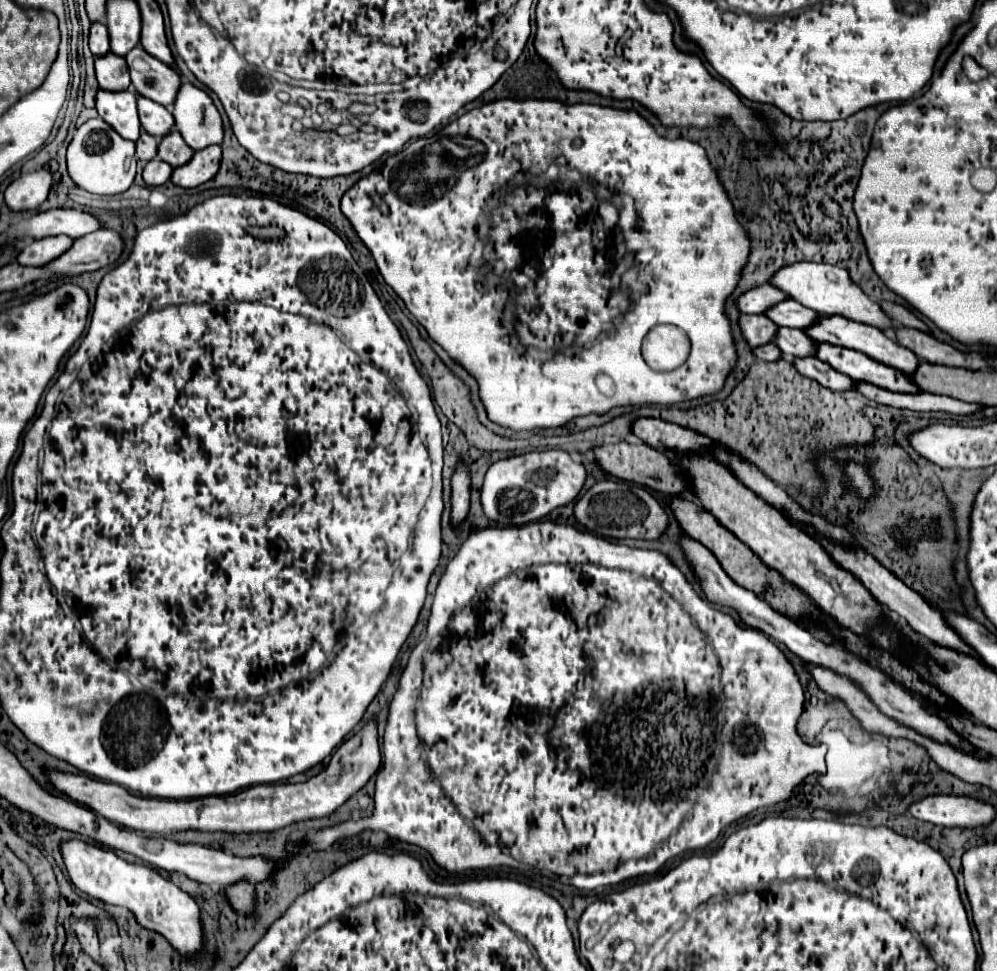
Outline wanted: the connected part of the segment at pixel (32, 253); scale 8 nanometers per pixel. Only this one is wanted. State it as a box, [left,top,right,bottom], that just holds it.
[17,236,73,266]

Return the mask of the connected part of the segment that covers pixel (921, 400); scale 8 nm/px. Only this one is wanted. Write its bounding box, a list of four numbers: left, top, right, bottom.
[857,382,981,414]

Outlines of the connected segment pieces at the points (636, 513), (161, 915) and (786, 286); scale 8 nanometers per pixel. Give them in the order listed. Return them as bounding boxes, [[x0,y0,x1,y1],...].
[[573,480,669,540],[59,840,201,954],[769,262,893,332]]

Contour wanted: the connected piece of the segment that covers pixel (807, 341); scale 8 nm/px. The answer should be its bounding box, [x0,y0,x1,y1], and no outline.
[773,328,815,356]

